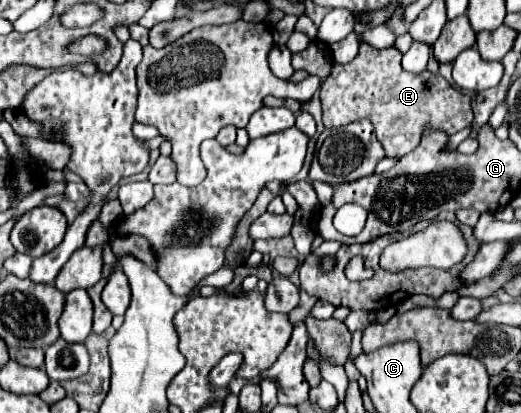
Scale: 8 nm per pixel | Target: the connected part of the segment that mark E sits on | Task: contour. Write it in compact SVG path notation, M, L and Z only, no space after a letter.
M360 42L358 56L352 62L334 64L332 74L320 88L324 126L338 128L358 118L368 118L376 128L376 138L386 158L400 158L418 146L424 124L456 134L474 122L468 94L452 88L442 76L428 70L410 74L400 66L400 60L402 54L394 46L378 50Z

